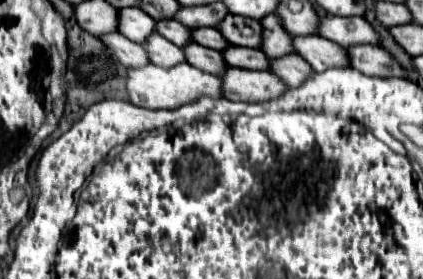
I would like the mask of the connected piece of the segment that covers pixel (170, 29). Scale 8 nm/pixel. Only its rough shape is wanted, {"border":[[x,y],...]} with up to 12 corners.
{"border":[[175,19],[157,23],[157,33],[177,47],[189,45],[191,29]]}

